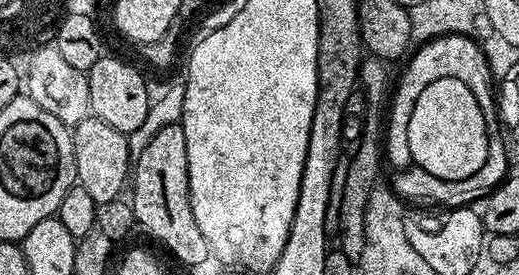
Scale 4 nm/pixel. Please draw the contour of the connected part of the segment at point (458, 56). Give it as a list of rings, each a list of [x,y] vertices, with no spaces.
[[[464,32],[446,33],[444,36],[430,36],[428,40],[426,45],[418,47],[417,54],[415,49],[412,56],[404,62],[405,70],[397,81],[397,94],[394,95],[393,106],[389,109],[389,126],[386,127],[385,133],[383,129],[383,153],[386,158],[395,156],[397,149],[404,150],[408,146],[407,127],[411,123],[411,111],[415,107],[415,99],[419,99],[419,95],[423,95],[423,91],[427,91],[427,87],[431,87],[433,81],[459,79],[459,83],[464,85],[474,84],[471,75],[473,59],[471,51],[475,41],[472,36]]]

